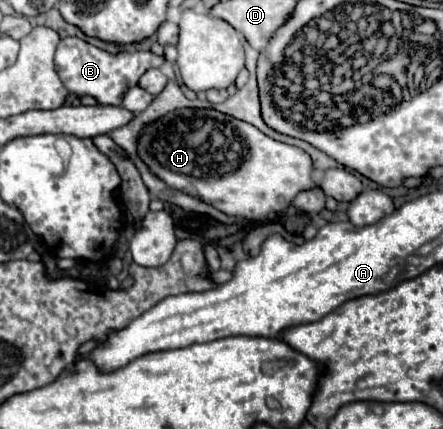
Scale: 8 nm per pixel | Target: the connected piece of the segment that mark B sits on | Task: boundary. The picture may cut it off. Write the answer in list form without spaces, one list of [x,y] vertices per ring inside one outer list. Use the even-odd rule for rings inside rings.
[[[64,37],[56,49],[56,71],[70,93],[90,95],[102,105],[120,105],[122,97],[128,89],[132,89],[138,79],[152,67],[160,67],[164,57],[158,57],[150,51],[134,51],[134,53],[118,53],[110,55],[78,37]]]

